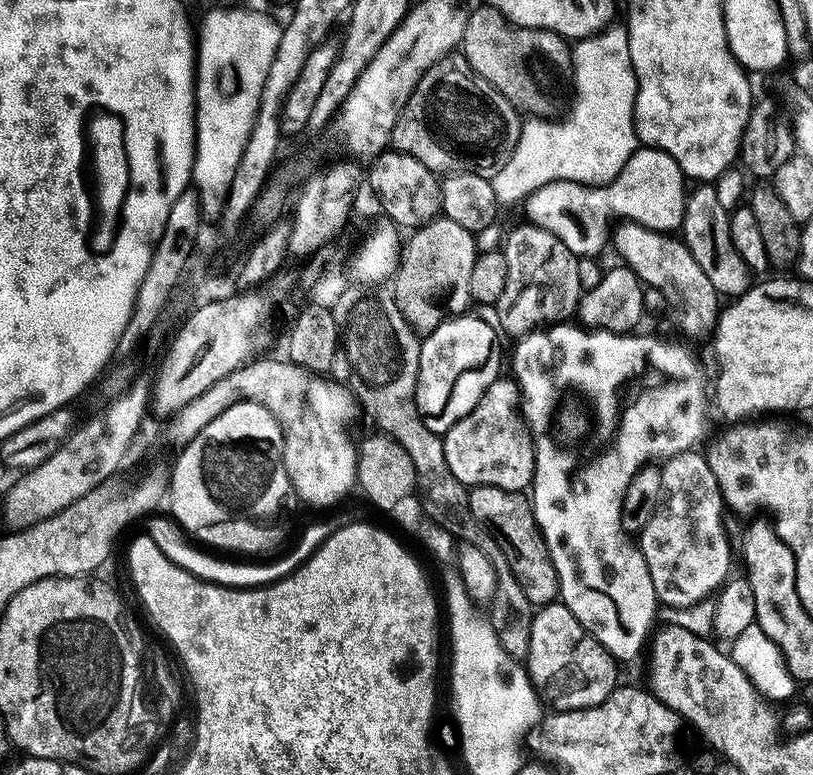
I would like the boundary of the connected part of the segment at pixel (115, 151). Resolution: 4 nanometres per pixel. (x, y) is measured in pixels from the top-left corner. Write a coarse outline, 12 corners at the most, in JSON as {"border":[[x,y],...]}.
{"border":[[119,116],[85,123],[91,247],[108,251],[128,197],[128,153]]}

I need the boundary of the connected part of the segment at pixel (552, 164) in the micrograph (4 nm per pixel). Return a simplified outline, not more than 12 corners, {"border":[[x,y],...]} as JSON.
{"border":[[627,29],[573,45],[563,123],[530,118],[499,205],[605,186],[640,143]]}

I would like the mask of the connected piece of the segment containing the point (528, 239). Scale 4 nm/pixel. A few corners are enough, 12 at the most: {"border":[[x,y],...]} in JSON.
{"border":[[529,222],[506,236],[495,305],[515,338],[579,309],[578,257]]}

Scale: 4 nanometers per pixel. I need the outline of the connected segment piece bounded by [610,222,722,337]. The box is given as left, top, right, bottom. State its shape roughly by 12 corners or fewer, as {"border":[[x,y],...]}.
{"border":[[633,222],[611,233],[641,284],[673,288],[680,328],[711,337],[722,297],[683,239]]}

